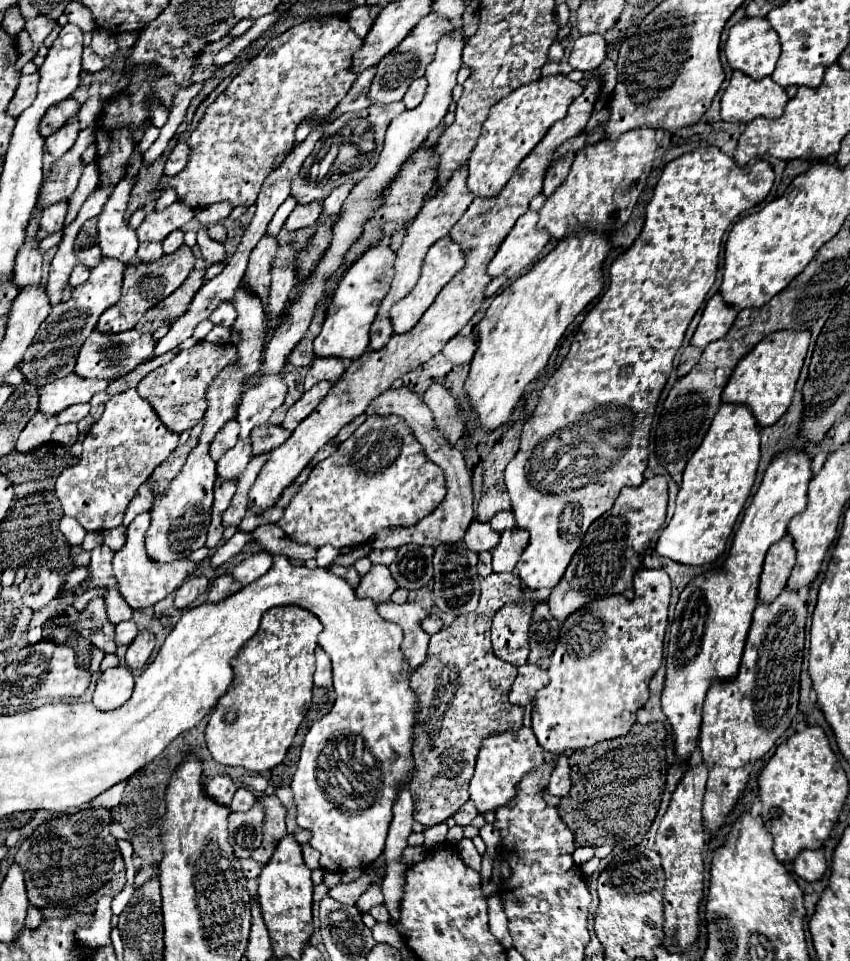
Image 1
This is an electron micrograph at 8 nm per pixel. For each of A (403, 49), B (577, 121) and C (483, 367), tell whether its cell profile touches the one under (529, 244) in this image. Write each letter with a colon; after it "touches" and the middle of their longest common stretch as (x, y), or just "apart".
A: apart
B: touches (501, 244)
C: touches (529, 268)

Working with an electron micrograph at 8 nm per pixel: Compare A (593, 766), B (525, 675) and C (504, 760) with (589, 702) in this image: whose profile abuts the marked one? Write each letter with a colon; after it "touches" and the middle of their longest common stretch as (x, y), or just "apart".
A: touches (603, 740)
B: touches (542, 687)
C: touches (536, 739)

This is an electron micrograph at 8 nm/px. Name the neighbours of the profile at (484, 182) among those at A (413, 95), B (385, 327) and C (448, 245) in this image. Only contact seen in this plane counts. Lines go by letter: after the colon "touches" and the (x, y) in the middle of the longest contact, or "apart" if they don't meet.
A: apart
B: touches (466, 182)
C: apart

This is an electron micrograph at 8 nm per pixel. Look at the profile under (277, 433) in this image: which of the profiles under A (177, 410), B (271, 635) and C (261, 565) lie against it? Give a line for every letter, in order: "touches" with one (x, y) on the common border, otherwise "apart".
A: apart
B: apart
C: apart

